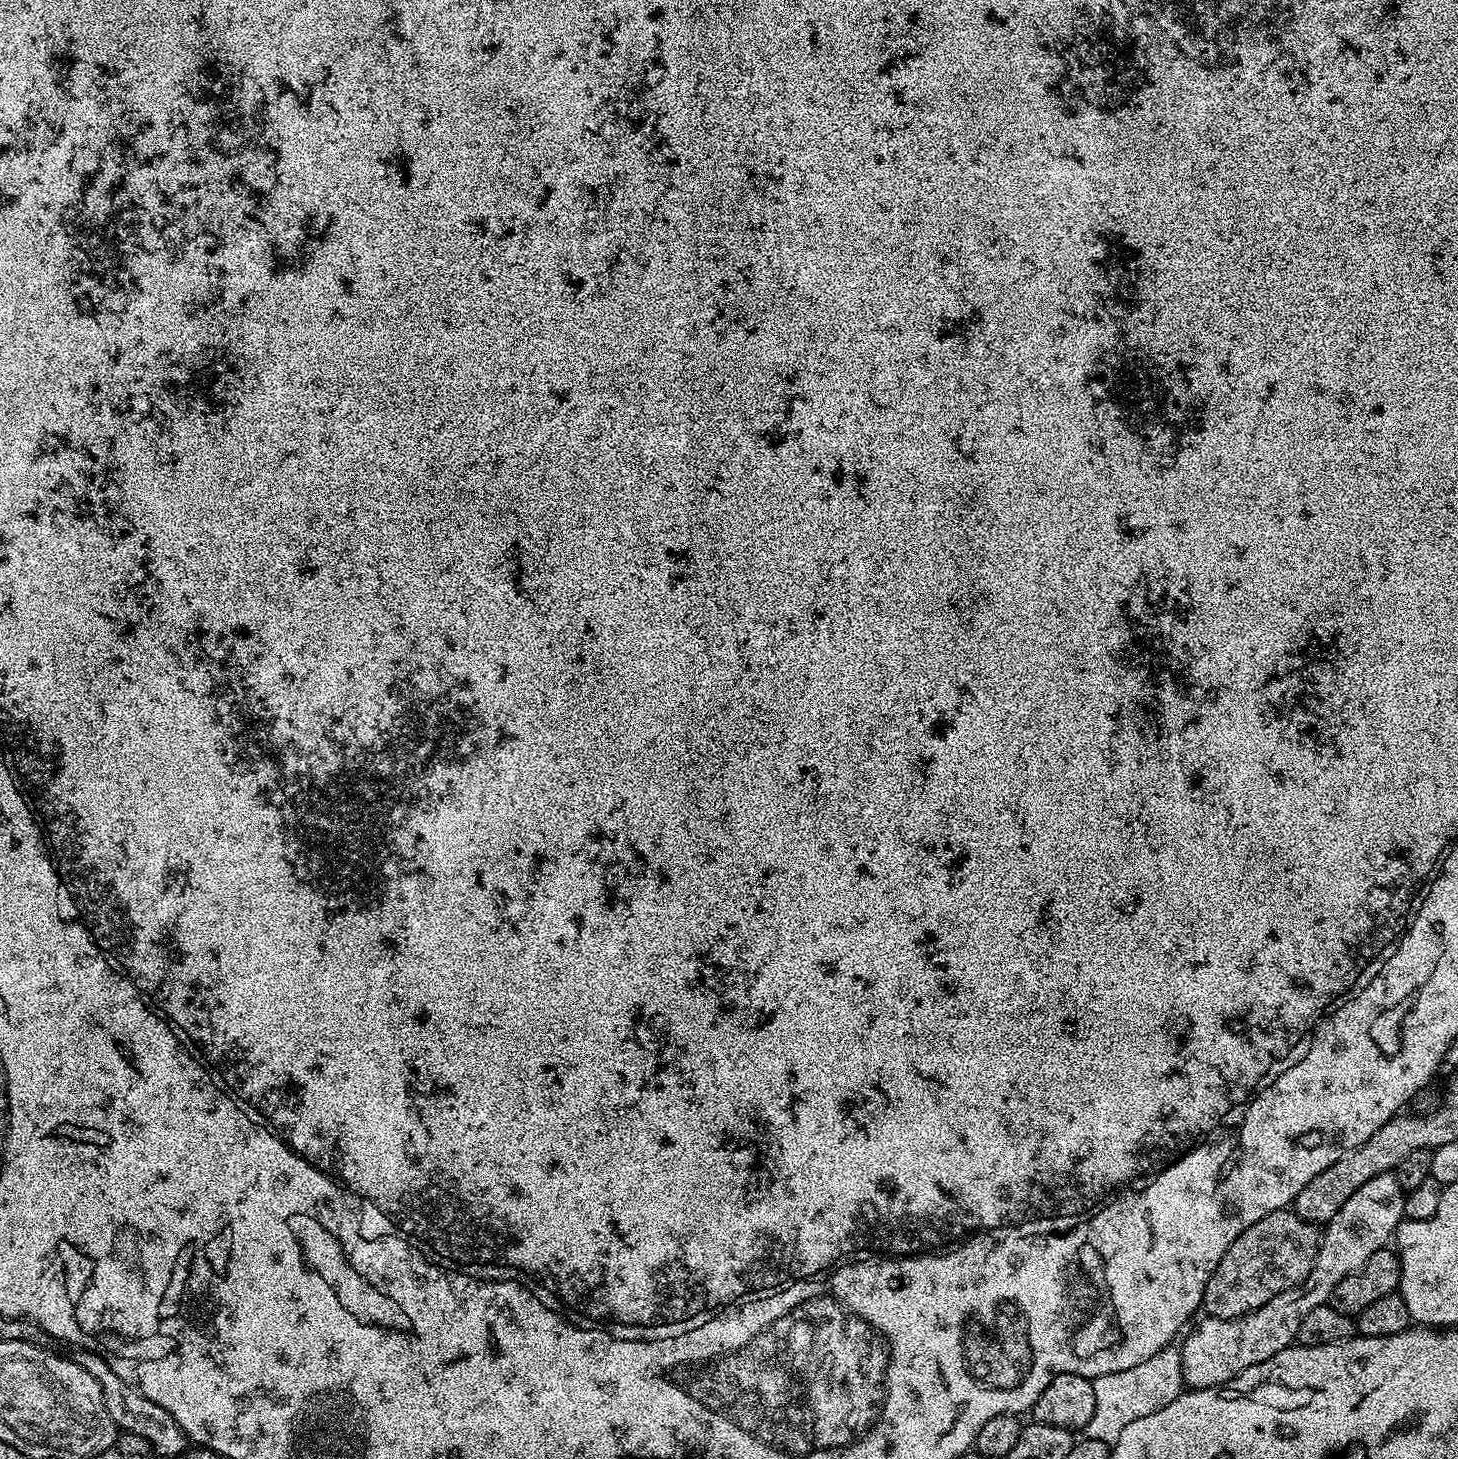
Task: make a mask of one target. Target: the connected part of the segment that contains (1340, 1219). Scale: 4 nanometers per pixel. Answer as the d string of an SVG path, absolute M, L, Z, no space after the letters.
M1392 1172L1370 1178L1370 1182L1358 1186L1358 1190L1346 1198L1342 1210L1323 1225L1314 1266L1297 1288L1278 1294L1270 1298L1270 1302L1258 1306L1258 1310L1233 1320L1205 1315L1204 1321L1188 1337L1183 1337L1184 1345L1180 1344L1178 1348L1183 1383L1189 1389L1219 1388L1242 1374L1242 1370L1258 1366L1258 1362L1266 1362L1266 1358L1274 1358L1274 1354L1292 1347L1302 1318L1306 1318L1310 1310L1328 1303L1334 1286L1338 1286L1346 1274L1358 1270L1374 1250L1385 1247L1395 1237L1396 1227L1405 1219L1405 1195L1403 1186Z

